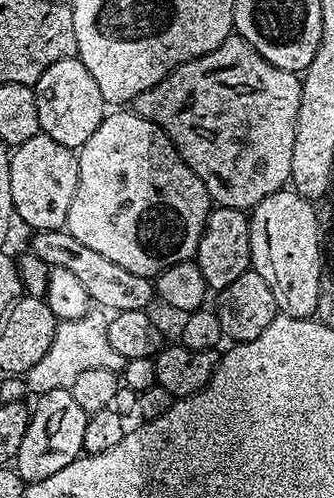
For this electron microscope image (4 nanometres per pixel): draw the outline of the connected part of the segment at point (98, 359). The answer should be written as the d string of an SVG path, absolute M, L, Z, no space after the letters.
M93 308L82 318L59 321L50 344L50 350L45 357L25 373L24 382L27 382L33 395L50 393L52 390L72 388L75 379L85 370L95 367L114 370L121 373L127 364L114 346L110 345L108 332L109 315L100 308Z

